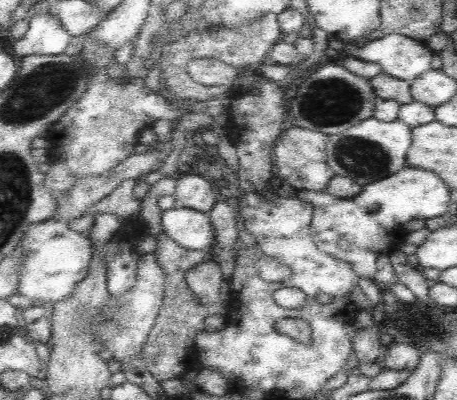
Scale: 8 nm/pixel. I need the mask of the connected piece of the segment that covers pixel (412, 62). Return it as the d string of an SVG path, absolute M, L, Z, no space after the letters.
M390 33L379 39L372 39L363 47L349 49L349 55L380 65L385 75L413 81L430 67L435 51L423 41L417 41L401 35Z

